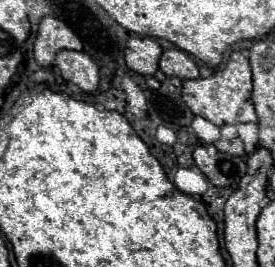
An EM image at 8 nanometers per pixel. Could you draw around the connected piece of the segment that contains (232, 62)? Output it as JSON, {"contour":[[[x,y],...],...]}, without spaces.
{"contour":[[[232,52],[228,64],[214,72],[208,78],[196,78],[196,80],[184,80],[182,86],[182,100],[192,110],[194,116],[202,116],[210,120],[216,126],[222,124],[240,124],[240,122],[258,122],[258,116],[250,102],[252,92],[252,74],[250,64],[240,52]]]}

